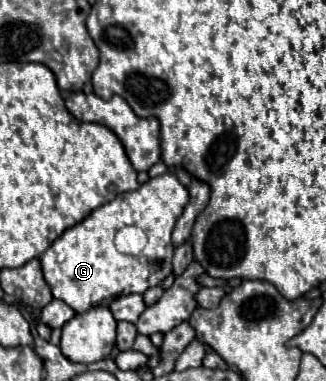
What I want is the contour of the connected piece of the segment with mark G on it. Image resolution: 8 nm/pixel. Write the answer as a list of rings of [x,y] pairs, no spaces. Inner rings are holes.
[[[167,172],[149,178],[133,192],[119,194],[67,228],[39,258],[53,298],[63,300],[75,312],[85,312],[93,306],[109,306],[121,294],[143,294],[147,288],[159,286],[173,272],[171,260],[175,246],[171,244],[171,232],[187,202],[187,188],[173,172]],[[127,224],[135,224],[147,234],[147,246],[137,256],[121,254],[113,244],[115,232]]]

